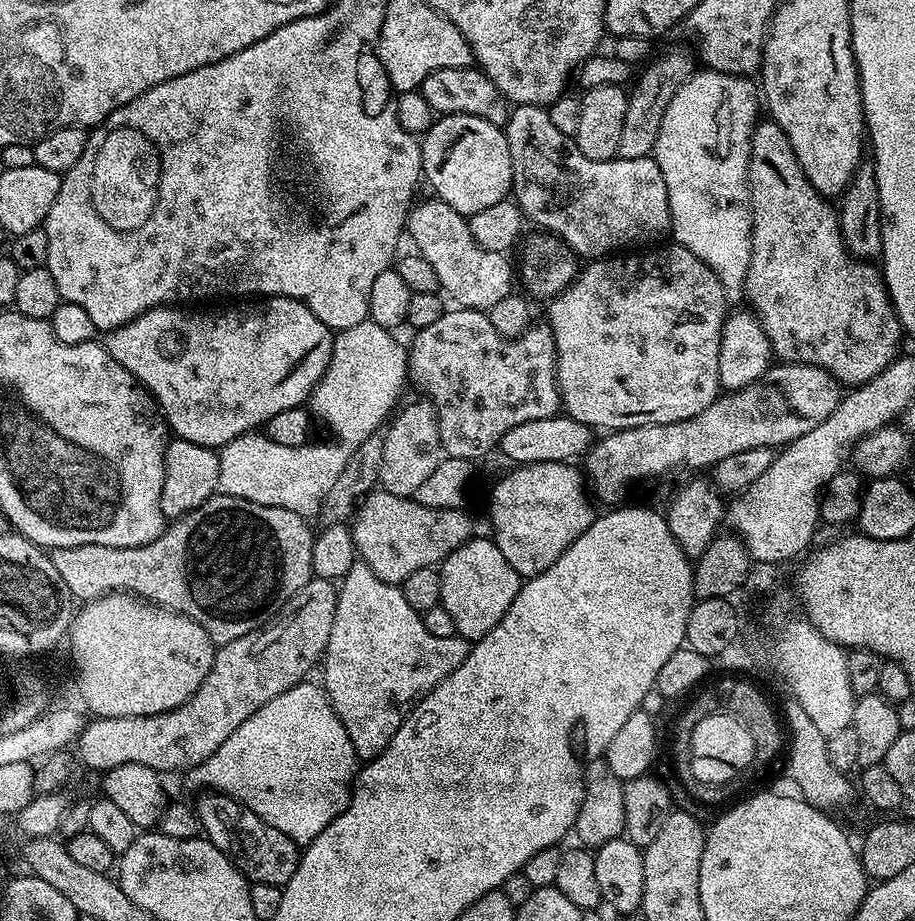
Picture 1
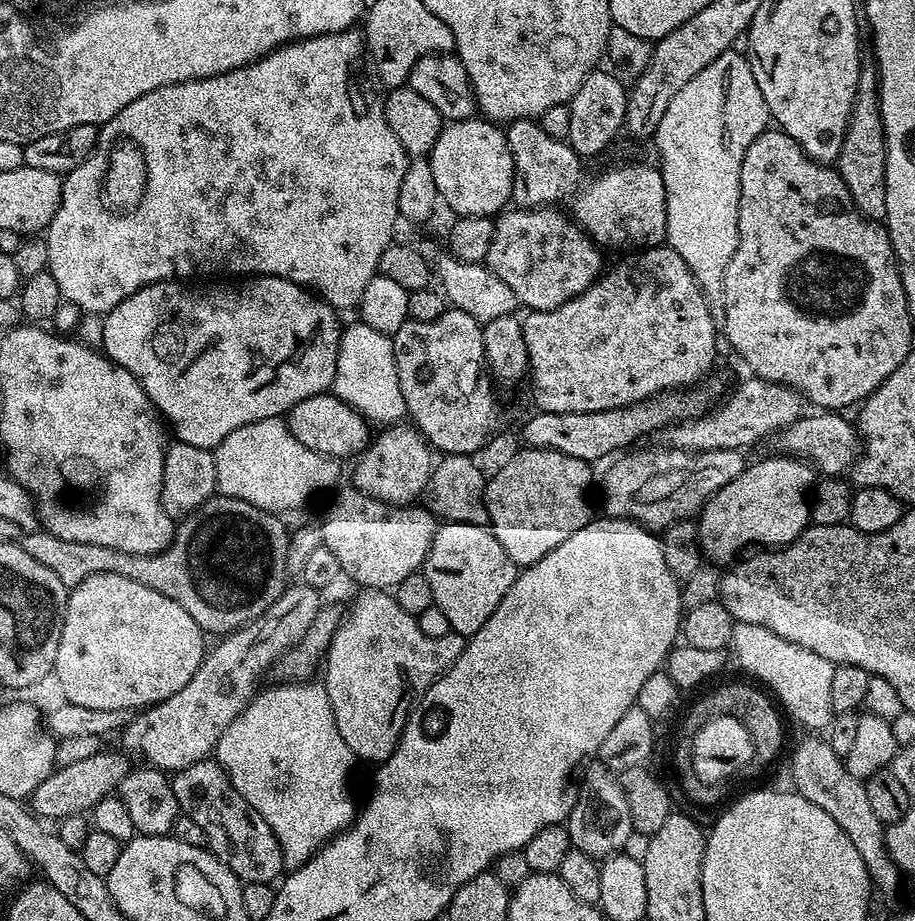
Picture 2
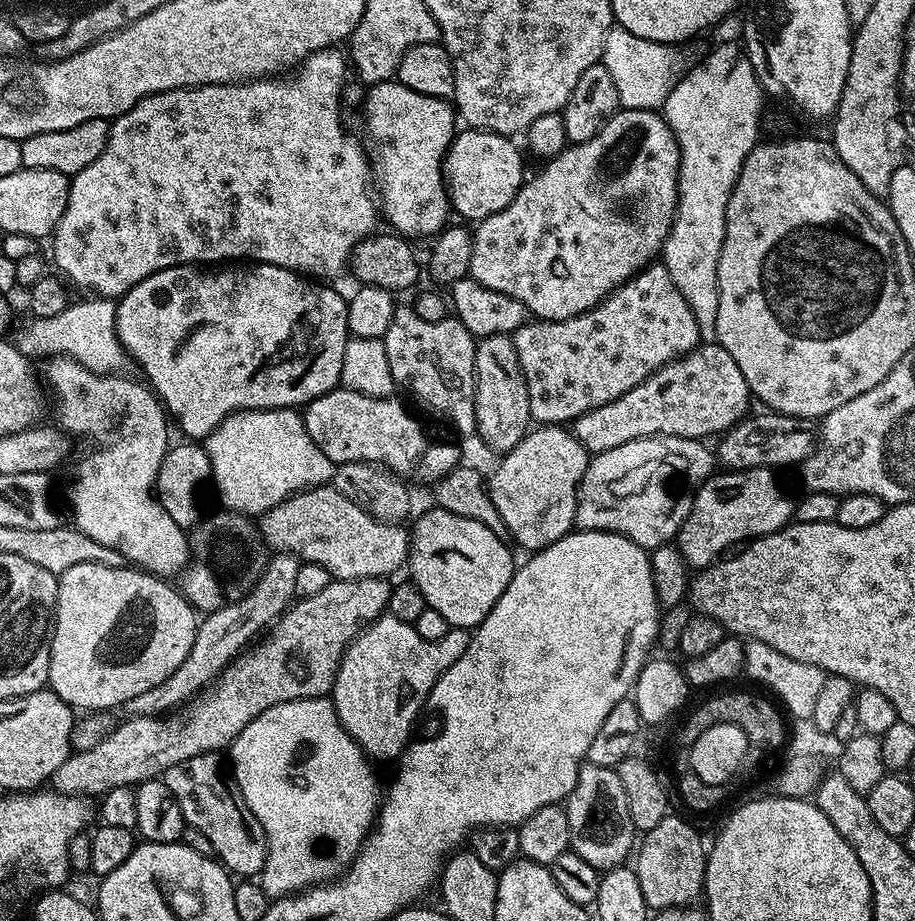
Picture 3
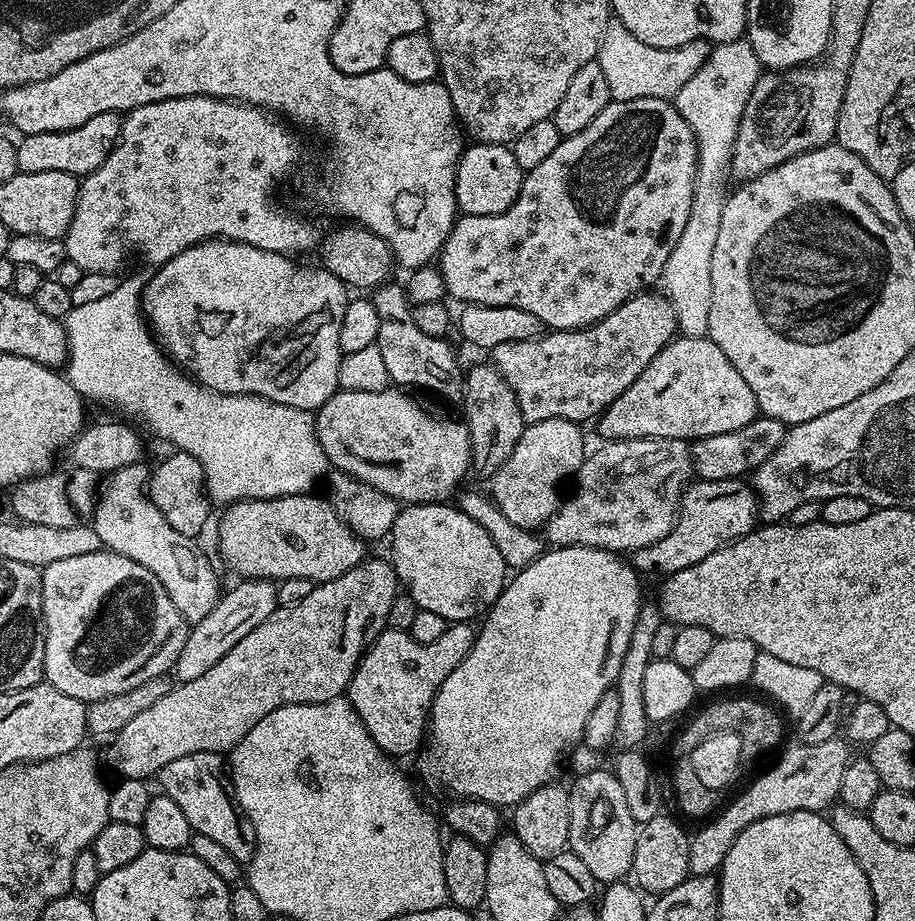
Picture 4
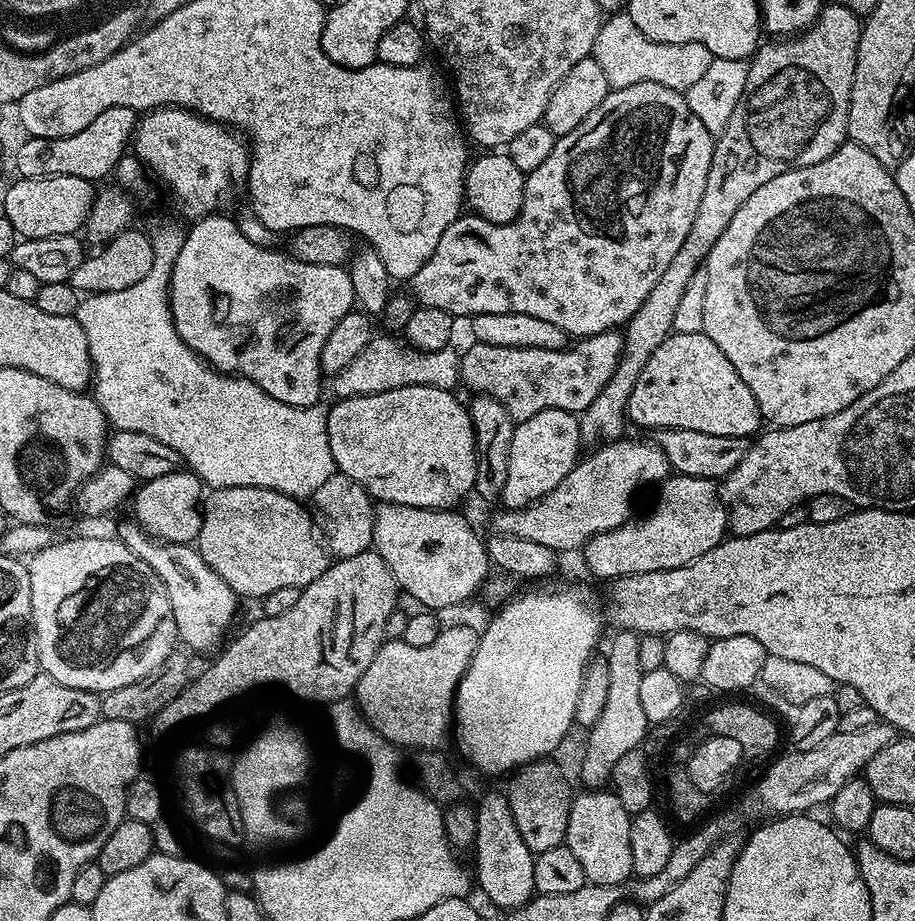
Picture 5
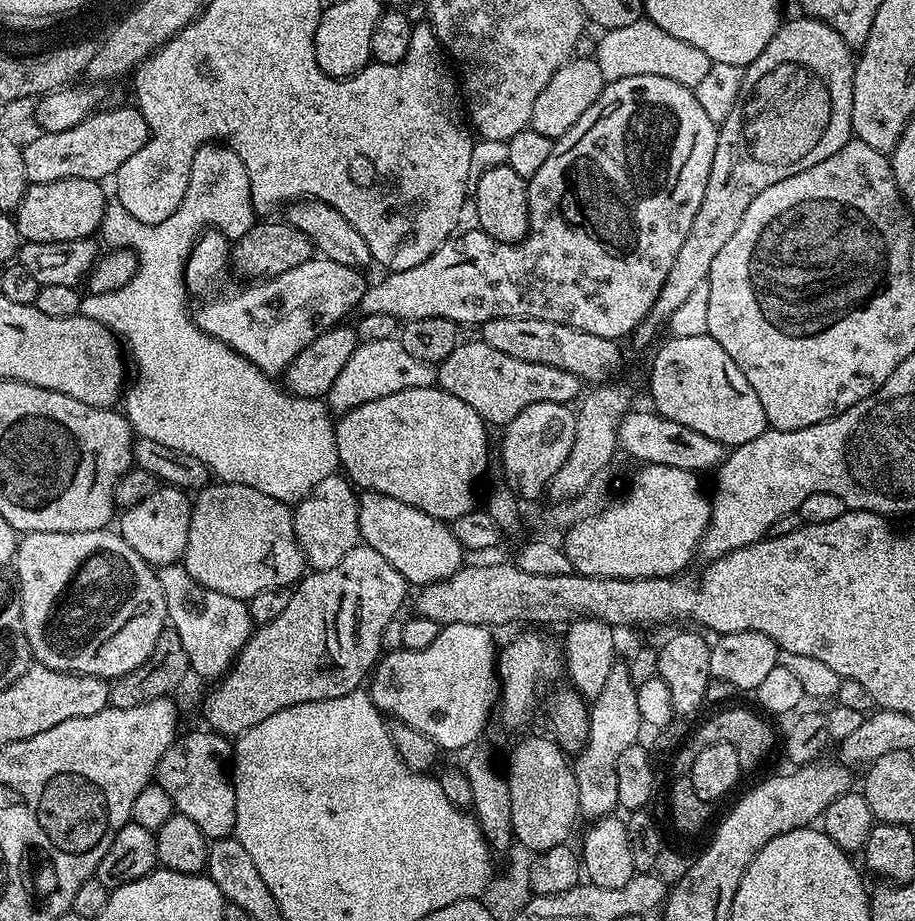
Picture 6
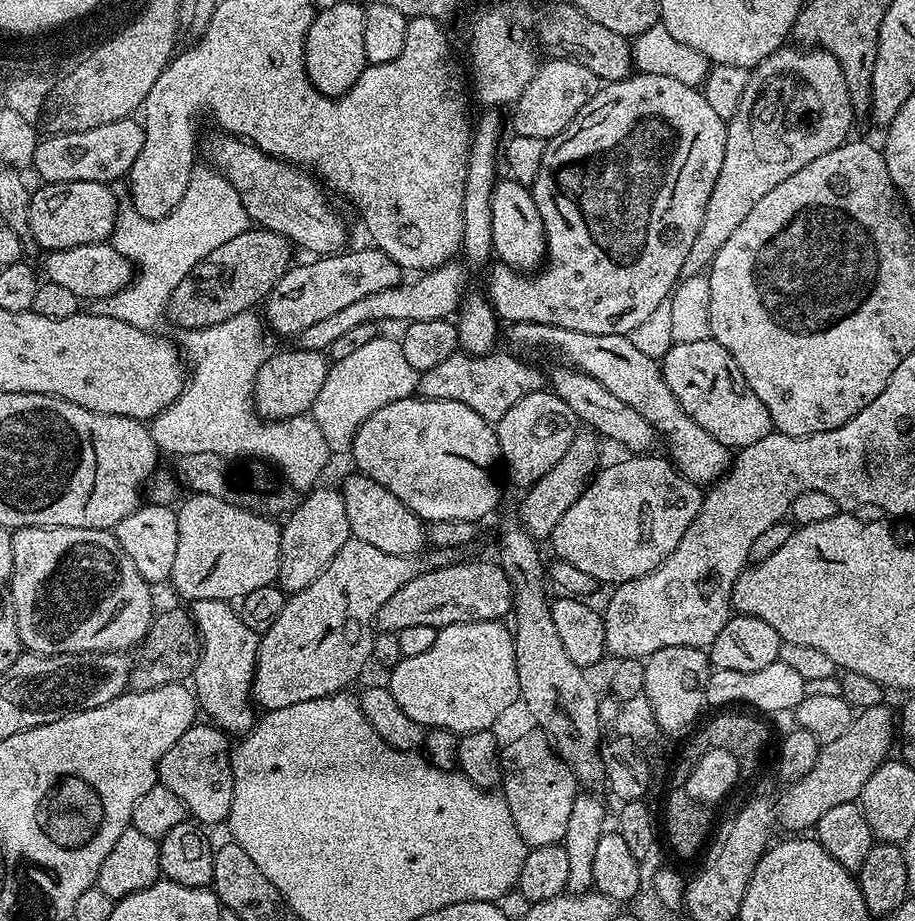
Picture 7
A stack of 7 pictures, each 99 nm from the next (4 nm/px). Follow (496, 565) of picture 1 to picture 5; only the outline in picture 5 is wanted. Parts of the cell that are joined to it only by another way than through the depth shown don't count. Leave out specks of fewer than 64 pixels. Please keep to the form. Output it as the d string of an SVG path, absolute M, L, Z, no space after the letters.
M381 503L375 509L374 550L392 571L401 593L409 592L428 610L464 604L489 579L490 561L485 541L456 510Z

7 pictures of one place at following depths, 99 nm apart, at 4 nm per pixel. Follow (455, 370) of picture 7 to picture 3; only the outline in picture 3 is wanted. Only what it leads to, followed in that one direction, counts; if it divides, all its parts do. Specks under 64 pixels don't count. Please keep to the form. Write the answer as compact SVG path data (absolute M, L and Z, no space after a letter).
M660 262L649 264L637 276L632 276L625 284L618 285L601 304L591 308L589 312L583 312L574 318L566 318L565 320L541 320L536 318L527 324L523 324L517 332L511 333L511 338L514 350L518 354L518 362L522 366L522 374L526 378L526 390L530 394L530 414L533 421L540 426L567 425L592 408L606 406L606 402L614 402L614 398L622 398L622 394L626 394L626 390L634 390L634 386L641 384L647 376L654 374L659 368L669 364L671 360L685 356L701 343L699 326L698 322L695 321L694 311L687 304L686 298L682 296L681 290L678 290L674 284L674 279L670 278L664 264Z

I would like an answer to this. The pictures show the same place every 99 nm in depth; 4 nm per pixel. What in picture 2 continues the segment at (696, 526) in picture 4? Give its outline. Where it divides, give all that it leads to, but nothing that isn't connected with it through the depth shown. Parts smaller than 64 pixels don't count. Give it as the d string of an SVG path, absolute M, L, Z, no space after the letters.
M777 454L777 456L768 456L765 460L760 460L757 464L749 463L738 478L734 478L734 482L728 482L726 486L718 489L714 495L704 503L702 511L698 516L698 527L700 529L700 551L709 561L721 562L720 560L731 561L735 552L740 552L743 548L748 548L751 544L760 544L756 546L783 546L785 544L793 544L797 538L804 533L805 528L810 524L810 493L818 479L818 472L813 465L806 460L798 460L794 456L785 456Z

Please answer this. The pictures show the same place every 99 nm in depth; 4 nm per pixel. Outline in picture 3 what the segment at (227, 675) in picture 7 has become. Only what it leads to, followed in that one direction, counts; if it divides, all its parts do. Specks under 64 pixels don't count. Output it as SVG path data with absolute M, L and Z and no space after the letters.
M54 356L47 363L44 376L48 379L49 390L56 395L59 427L72 438L89 436L96 447L77 462L72 472L72 489L68 492L68 500L72 503L71 523L79 532L86 534L86 538L94 538L94 542L102 542L102 546L118 550L129 565L161 578L175 577L188 563L189 533L180 528L170 514L166 514L156 498L158 470L170 447L169 421L164 405L157 400L151 387L139 379L127 380L124 374L91 372L71 356Z

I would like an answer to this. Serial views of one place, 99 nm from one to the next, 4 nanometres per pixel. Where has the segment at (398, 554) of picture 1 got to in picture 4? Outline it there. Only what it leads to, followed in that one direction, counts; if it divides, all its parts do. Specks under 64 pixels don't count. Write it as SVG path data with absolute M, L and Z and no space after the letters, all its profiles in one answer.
M305 494L302 496L283 496L282 498L270 498L269 500L239 500L237 504L229 504L223 509L224 512L220 516L220 552L224 555L224 560L237 572L237 577L251 578L254 580L270 580L279 582L281 580L289 580L290 578L306 578L312 581L313 585L324 584L328 580L338 578L342 574L346 574L346 570L350 570L354 566L358 566L360 561L365 559L366 548L365 541L350 530L350 526L346 526L343 518L337 514L336 509L332 507L331 499L324 500L317 494Z

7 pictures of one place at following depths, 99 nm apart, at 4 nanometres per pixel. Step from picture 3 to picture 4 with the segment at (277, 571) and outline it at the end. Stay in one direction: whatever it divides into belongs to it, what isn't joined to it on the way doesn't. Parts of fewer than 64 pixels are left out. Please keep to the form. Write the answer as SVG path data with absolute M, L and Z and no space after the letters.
M244 578L236 583L240 584L234 585L229 592L227 589L206 618L189 627L182 654L178 654L174 665L175 679L179 683L185 684L206 674L206 670L211 670L219 660L226 658L226 654L230 654L230 650L234 650L234 646L250 634L250 630L258 630L258 626L262 626L262 622L276 612L277 585L273 581Z

